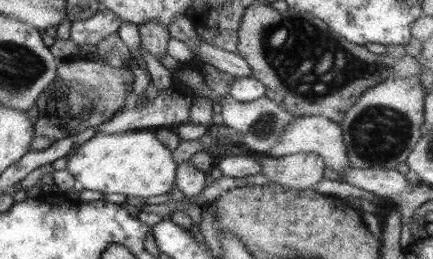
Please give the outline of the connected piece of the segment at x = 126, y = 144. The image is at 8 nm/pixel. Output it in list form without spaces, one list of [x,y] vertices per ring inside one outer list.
[[[155,130],[126,133],[97,133],[82,143],[67,159],[67,170],[82,187],[102,194],[122,194],[128,197],[154,197],[169,193],[175,187],[177,163],[172,152],[156,136]]]

